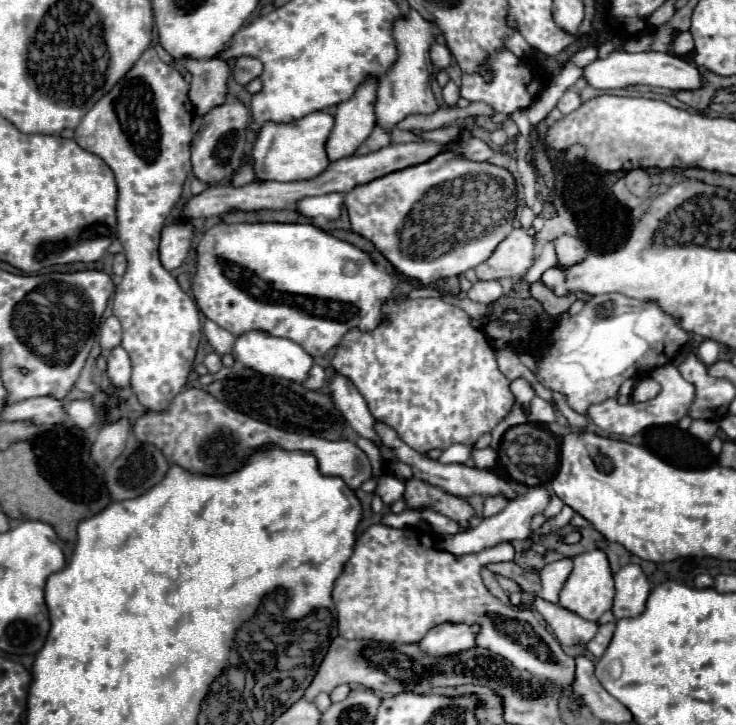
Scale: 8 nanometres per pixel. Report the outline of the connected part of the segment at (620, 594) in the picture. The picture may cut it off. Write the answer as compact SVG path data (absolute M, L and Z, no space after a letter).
M626 565L614 575L614 585L616 585L616 595L614 595L614 605L612 613L618 619L626 617L636 617L644 611L646 599L648 599L648 579L642 573L638 565Z

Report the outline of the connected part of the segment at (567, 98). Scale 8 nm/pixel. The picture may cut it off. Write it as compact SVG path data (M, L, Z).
M564 91L564 94L560 99L558 99L558 105L556 105L556 109L562 113L562 115L568 115L568 113L572 113L572 111L576 111L578 107L582 105L582 101L580 101L580 95L576 93L576 91Z

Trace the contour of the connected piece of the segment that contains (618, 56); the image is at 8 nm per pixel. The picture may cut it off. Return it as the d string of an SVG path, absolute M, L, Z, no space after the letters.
M614 51L606 59L596 59L588 67L584 67L584 79L596 89L618 89L630 85L652 85L652 87L666 87L666 89L700 89L702 75L694 63L684 57L676 57L670 53L660 51L646 51L646 53L626 53Z

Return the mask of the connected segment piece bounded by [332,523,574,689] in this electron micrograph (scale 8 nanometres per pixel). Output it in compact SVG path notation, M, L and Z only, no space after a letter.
M386 525L368 527L356 541L354 553L344 565L342 575L336 579L332 599L338 611L338 633L344 639L370 639L388 643L418 643L432 627L440 623L478 623L482 631L476 643L486 647L494 655L506 657L516 669L526 669L540 679L560 683L570 689L574 679L574 657L568 657L558 639L540 623L530 609L514 609L498 601L488 593L480 579L480 569L488 563L508 562L514 559L510 543L500 543L506 548L488 548L476 555L464 555L462 559L440 551L432 541L432 535L424 529L392 529Z

